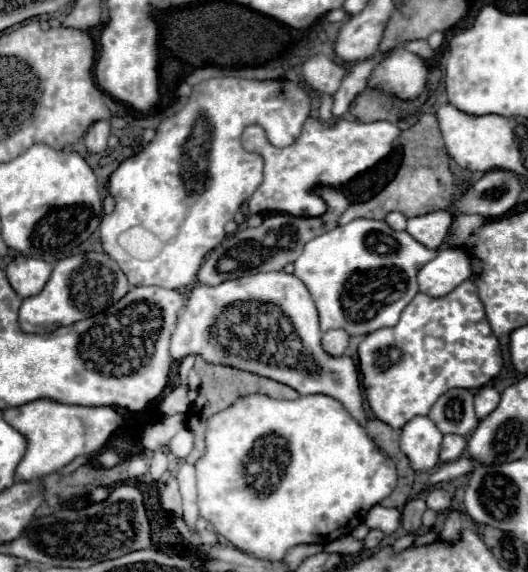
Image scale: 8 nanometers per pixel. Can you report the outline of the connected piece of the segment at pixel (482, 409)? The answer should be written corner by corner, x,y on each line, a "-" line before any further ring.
486,385
486,387
480,387
478,393
476,393
476,401
474,401
474,407
476,407
476,415
478,419
486,417
490,411
494,411
494,407
498,407
498,399
500,399
500,393

